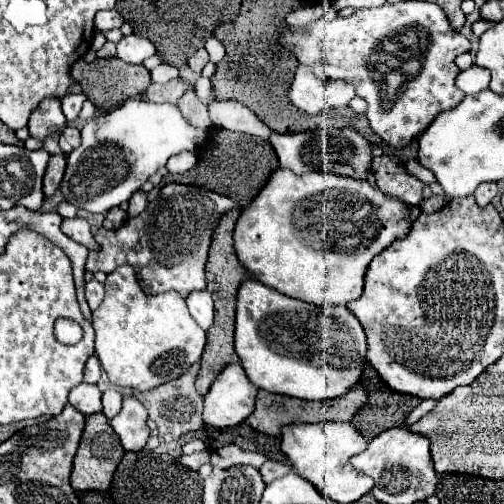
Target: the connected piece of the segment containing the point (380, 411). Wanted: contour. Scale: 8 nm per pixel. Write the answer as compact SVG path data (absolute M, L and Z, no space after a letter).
M366 363L362 369L362 381L366 381L364 385L370 397L366 405L358 409L356 417L350 423L368 441L378 433L392 429L394 425L402 425L408 413L420 403L420 399L416 397L400 395L398 391L392 391L386 385L382 385L378 379L378 373L370 363Z

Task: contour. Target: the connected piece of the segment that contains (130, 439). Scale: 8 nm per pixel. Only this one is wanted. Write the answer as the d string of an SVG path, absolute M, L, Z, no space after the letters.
M124 397L122 411L110 421L110 425L116 431L116 435L120 437L126 451L142 451L144 449L144 445L150 437L146 417L148 417L148 413L138 399Z

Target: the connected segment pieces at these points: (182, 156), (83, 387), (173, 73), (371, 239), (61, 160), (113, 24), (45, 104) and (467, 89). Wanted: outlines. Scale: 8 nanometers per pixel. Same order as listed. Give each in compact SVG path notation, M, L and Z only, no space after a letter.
M188 151L188 153L178 153L174 157L170 157L170 161L166 163L166 169L170 173L186 173L188 169L192 169L196 165L196 153Z
M80 383L78 387L74 387L70 391L70 405L76 407L82 415L92 415L102 411L102 403L100 403L100 389L96 385L88 385L88 383Z
M166 63L158 65L158 67L152 69L150 73L152 73L152 81L154 81L154 83L168 83L168 81L172 81L172 79L178 77L178 69L176 69L176 67L170 67L170 65L166 65Z
M278 167L274 171L274 175L270 175L270 179L266 181L266 185L260 189L260 193L252 199L252 203L242 209L238 221L236 221L236 229L234 229L234 249L236 249L236 255L240 259L240 263L264 285L276 289L276 291L282 291L282 295L290 295L294 299L300 299L300 301L306 301L306 303L312 303L312 305L318 305L318 307L332 307L332 305L348 305L350 301L358 299L362 295L362 287L364 287L364 275L366 275L366 269L370 265L370 261L380 253L384 251L392 241L396 239L402 239L408 235L410 231L410 221L408 221L408 213L410 213L412 205L396 199L396 197L390 197L386 193L382 193L374 183L370 183L368 179L354 179L354 177L340 177L340 175L332 175L332 173L322 173L322 171L310 171L310 173L304 173L304 175L296 175L294 171L290 169L284 169L284 167Z
M58 153L50 157L46 175L44 175L44 193L46 197L52 197L56 193L56 189L60 187L60 181L64 177L64 167L66 167L66 155Z
M98 11L94 17L94 27L98 31L108 31L108 29L118 29L124 23L118 11Z
M48 97L48 99L40 101L40 105L32 111L28 127L30 127L30 135L32 137L46 139L54 131L62 129L64 123L66 123L66 117L62 113L60 99L58 97Z
M478 65L460 71L460 75L456 77L456 87L462 89L466 95L476 95L482 89L488 89L488 83L490 83L490 71Z

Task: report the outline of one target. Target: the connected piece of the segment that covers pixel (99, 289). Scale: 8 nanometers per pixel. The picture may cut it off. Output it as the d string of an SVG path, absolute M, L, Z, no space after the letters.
M88 281L86 283L86 301L88 301L88 305L90 305L90 309L94 311L94 309L98 309L98 305L102 303L102 299L104 299L104 285L102 283L98 283L98 281Z

